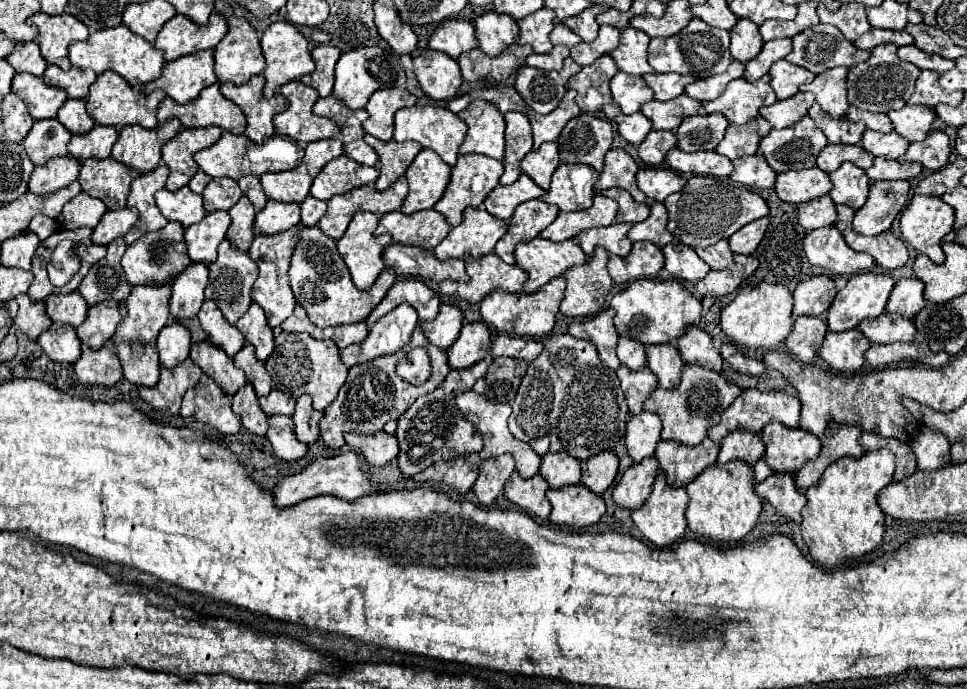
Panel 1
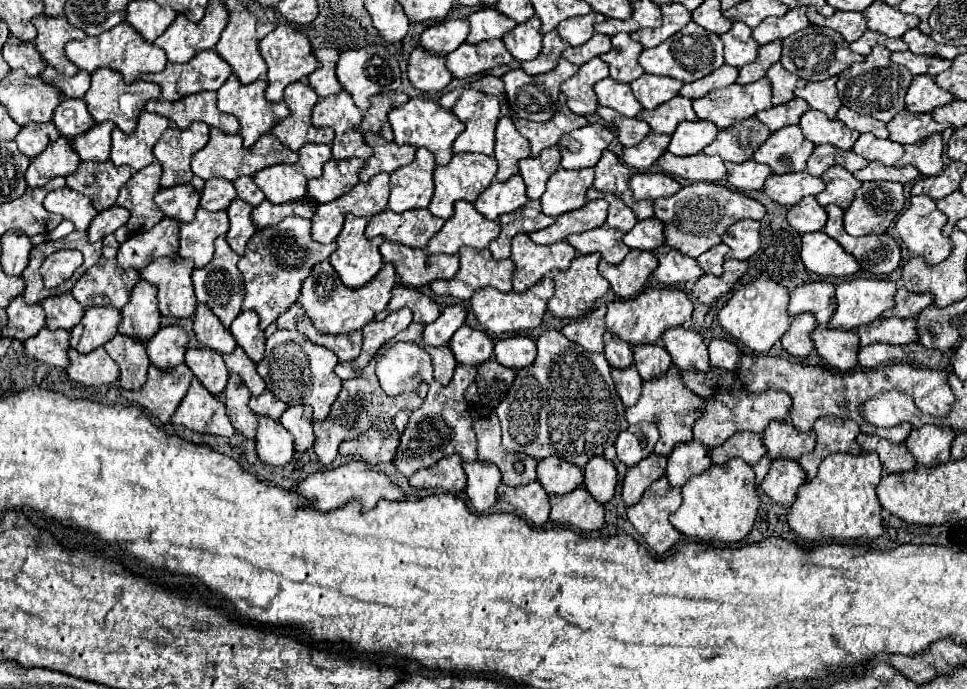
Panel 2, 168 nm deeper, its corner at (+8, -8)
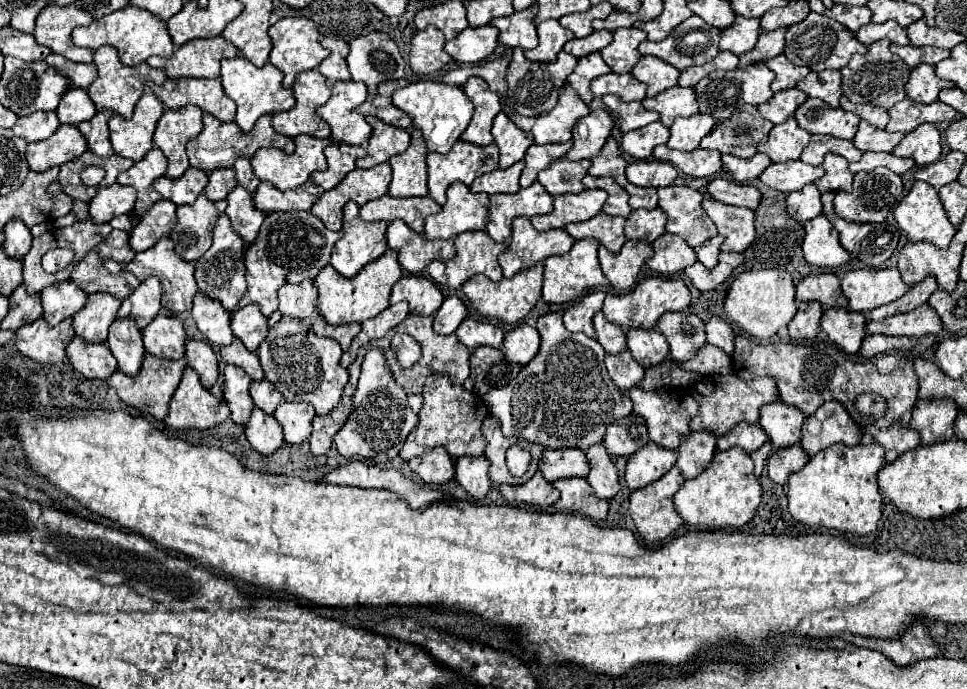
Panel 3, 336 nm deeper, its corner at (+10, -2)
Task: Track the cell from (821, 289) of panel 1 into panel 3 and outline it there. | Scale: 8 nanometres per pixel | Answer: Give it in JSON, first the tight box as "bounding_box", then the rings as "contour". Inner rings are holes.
{"bounding_box":[797,274,847,308],"contour":[[[817,274],[807,276],[797,284],[797,302],[817,300],[823,304],[823,308],[843,308],[847,306],[847,300],[841,292],[841,280],[837,274]]]}

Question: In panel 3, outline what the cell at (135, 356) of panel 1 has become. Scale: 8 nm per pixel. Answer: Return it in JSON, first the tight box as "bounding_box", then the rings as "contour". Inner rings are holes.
{"bounding_box":[107,318,143,376],"contour":[[[117,318],[111,328],[109,328],[109,338],[107,344],[117,358],[119,370],[135,376],[141,368],[143,362],[143,340],[141,340],[141,330],[137,328],[135,320],[131,318]]]}

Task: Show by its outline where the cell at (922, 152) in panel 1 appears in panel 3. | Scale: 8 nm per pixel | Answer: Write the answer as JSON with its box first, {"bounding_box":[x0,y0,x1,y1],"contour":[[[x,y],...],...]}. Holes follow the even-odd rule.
{"bounding_box":[893,124,941,166],"contour":[[[921,124],[913,132],[905,134],[901,144],[893,150],[895,156],[913,158],[917,166],[927,166],[941,156],[941,136],[935,124]]]}

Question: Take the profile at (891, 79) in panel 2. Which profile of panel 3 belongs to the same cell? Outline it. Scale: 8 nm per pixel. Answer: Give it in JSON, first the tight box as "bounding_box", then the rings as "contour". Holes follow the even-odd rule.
{"bounding_box":[841,40,909,108],"contour":[[[879,40],[869,46],[869,52],[865,56],[855,54],[853,60],[849,60],[849,64],[841,68],[843,94],[851,102],[891,108],[893,104],[897,104],[905,98],[905,82],[909,78],[909,66],[903,60],[899,60],[899,56],[891,54],[889,44],[891,44],[889,40]]]}

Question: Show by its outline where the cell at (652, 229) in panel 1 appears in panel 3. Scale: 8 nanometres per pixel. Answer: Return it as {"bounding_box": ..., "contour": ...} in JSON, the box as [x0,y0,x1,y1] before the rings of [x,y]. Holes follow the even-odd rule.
{"bounding_box":[625,208,665,242],"contour":[[[661,208],[655,210],[633,210],[627,216],[625,222],[625,236],[637,238],[645,242],[653,242],[659,238],[659,234],[665,234],[665,212]]]}

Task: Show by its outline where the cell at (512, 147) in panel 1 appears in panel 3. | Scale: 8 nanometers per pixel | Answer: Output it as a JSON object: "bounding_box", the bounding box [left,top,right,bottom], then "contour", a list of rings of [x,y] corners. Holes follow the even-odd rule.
{"bounding_box":[493,112,533,168],"contour":[[[499,112],[493,122],[493,136],[495,144],[501,150],[501,168],[509,168],[511,164],[519,162],[525,156],[525,150],[533,144],[533,136],[529,132],[519,130],[505,112]]]}

